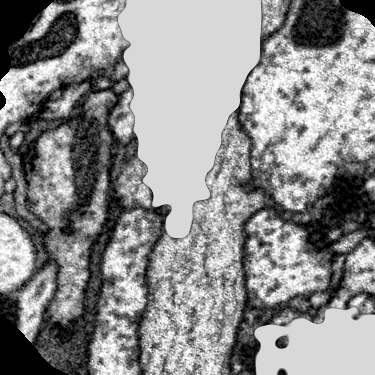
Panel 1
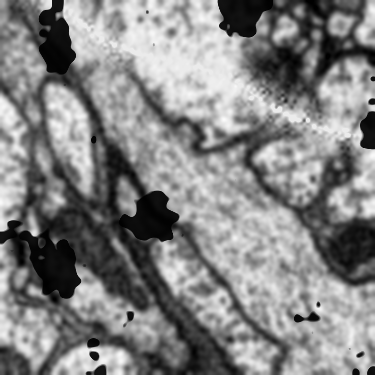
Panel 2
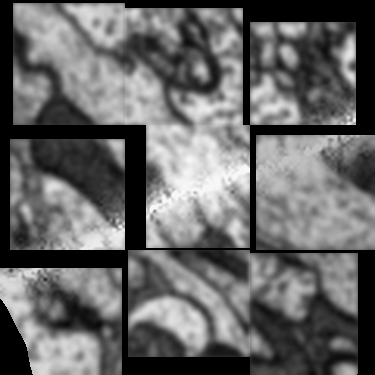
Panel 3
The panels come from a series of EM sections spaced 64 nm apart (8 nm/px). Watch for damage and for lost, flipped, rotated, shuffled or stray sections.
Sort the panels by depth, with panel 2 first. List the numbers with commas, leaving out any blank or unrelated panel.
2, 1, 3

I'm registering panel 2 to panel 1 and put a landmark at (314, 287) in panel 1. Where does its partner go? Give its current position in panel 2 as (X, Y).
(335, 152)

